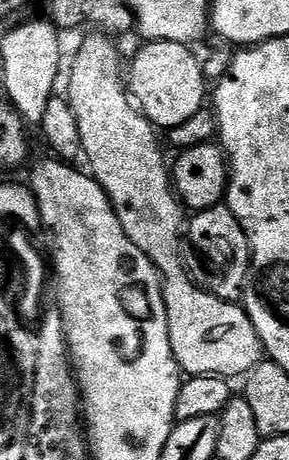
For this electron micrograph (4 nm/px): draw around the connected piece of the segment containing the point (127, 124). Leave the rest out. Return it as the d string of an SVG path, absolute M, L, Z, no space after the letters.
M100 32L90 34L93 35L78 48L77 55L73 58L73 67L71 67L70 70L68 67L67 70L67 78L69 74L69 91L67 91L67 97L69 99L69 107L75 112L75 120L79 120L79 136L81 137L81 149L83 151L84 161L89 161L90 167L88 166L88 169L91 171L93 177L96 178L97 183L105 190L105 194L109 198L109 203L113 205L115 212L119 216L119 224L123 224L123 232L125 235L156 264L157 270L161 274L161 281L165 287L165 307L167 308L167 324L169 325L169 335L171 336L171 348L173 349L175 360L180 364L182 371L189 376L194 374L214 374L220 378L230 380L236 380L237 377L240 379L242 376L248 375L249 371L254 370L257 363L262 361L263 351L259 336L255 332L251 320L245 315L244 309L242 309L238 303L219 300L214 294L208 294L206 290L202 290L201 287L189 277L189 272L186 270L185 263L181 256L181 246L179 245L183 238L183 218L181 222L183 207L173 188L170 167L167 165L167 162L165 166L165 158L161 155L161 146L157 143L158 131L155 129L153 123L150 122L131 101L131 95L127 89L127 74L123 69L123 62L121 66L121 54L117 51L116 44L113 43L116 41L114 41L110 35Z

